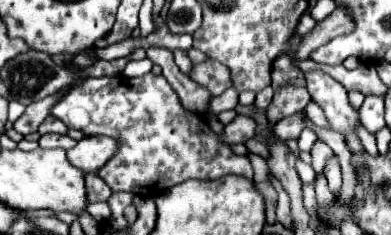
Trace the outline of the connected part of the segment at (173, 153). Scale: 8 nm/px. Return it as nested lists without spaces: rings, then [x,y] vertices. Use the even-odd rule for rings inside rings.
[[[122,74],[104,78],[86,78],[72,86],[50,110],[50,116],[62,120],[68,128],[78,128],[88,136],[102,134],[120,142],[118,154],[100,170],[102,180],[114,192],[134,192],[140,196],[158,196],[184,180],[220,180],[234,174],[252,180],[248,156],[234,154],[218,142],[206,120],[182,108],[178,94],[162,74],[126,78]]]

